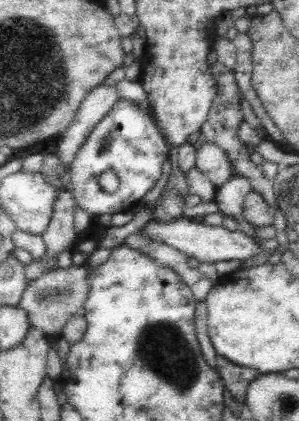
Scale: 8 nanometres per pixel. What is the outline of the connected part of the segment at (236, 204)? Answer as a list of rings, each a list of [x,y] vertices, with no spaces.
[[[234,174],[224,185],[218,187],[215,202],[218,203],[223,216],[233,217],[238,222],[242,234],[248,235],[254,243],[261,245],[262,239],[255,232],[255,226],[242,214],[242,205],[250,190],[252,190],[251,181],[243,175]]]

